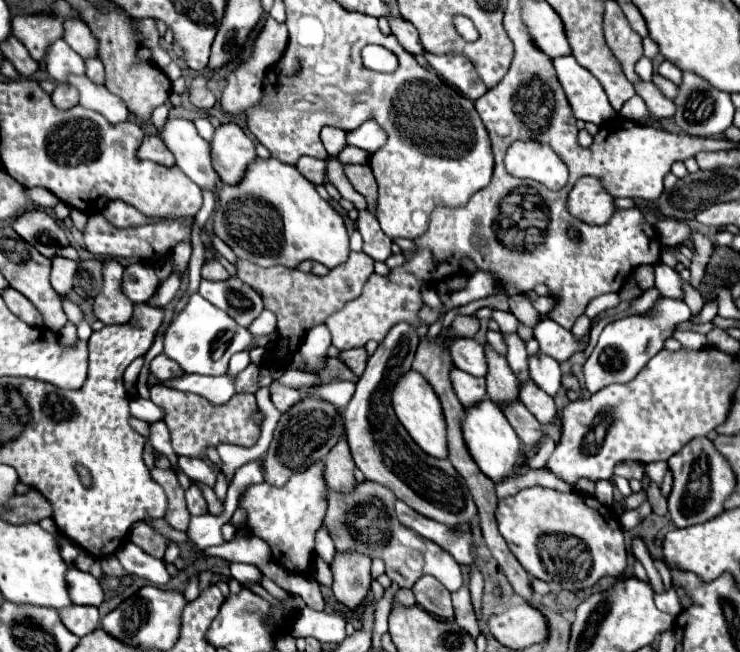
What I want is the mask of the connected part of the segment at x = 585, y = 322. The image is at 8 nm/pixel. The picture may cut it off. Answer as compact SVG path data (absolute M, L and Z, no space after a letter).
M582 314L582 316L576 320L576 324L574 324L574 328L572 328L572 334L574 334L578 340L582 340L582 338L584 338L582 334L588 334L590 328L592 328L592 320L590 320L586 314Z

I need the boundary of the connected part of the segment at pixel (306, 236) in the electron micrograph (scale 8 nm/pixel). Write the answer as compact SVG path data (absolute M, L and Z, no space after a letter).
M256 158L250 168L246 168L240 184L228 186L220 182L216 208L212 212L214 234L224 240L238 258L244 258L258 266L276 266L296 268L304 260L316 260L328 268L336 268L348 260L348 232L342 216L320 198L316 188L290 164L284 164L276 158Z

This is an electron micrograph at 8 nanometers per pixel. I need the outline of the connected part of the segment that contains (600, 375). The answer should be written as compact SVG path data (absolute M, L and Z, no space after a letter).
M660 298L654 306L654 312L648 316L620 318L616 322L610 322L602 330L596 348L592 350L592 354L584 364L584 380L586 380L586 390L590 394L596 394L610 384L626 384L632 378L636 378L636 374L646 366L646 362L664 348L664 342L674 334L676 326L680 322L690 320L692 314L686 302Z

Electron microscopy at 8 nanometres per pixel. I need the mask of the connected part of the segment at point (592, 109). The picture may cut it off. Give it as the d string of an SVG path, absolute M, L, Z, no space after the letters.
M572 56L554 58L552 64L578 120L602 126L618 116L608 104L606 92L600 82L588 70L584 70Z

